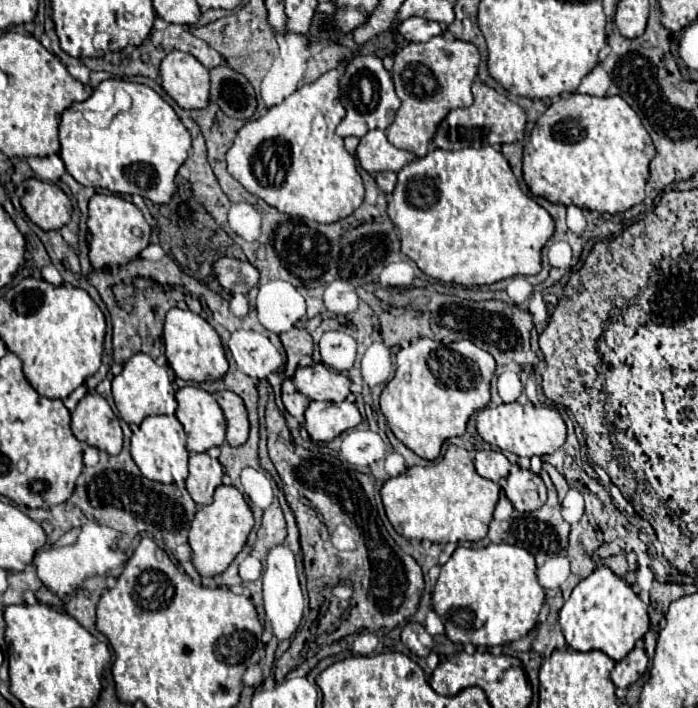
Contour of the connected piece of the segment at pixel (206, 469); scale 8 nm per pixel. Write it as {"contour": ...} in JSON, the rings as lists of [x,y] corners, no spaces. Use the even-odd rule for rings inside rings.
{"contour":[[[207,453],[189,455],[189,477],[187,491],[197,505],[209,505],[213,491],[221,485],[223,469]]]}

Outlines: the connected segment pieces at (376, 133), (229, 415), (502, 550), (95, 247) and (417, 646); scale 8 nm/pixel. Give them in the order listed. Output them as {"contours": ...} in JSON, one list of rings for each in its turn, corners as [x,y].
{"contours":[[[[373,129],[365,137],[361,137],[357,147],[357,159],[367,173],[379,173],[379,171],[397,173],[407,163],[411,163],[415,155],[409,151],[397,149],[393,143],[389,143],[385,131]]],[[[219,391],[215,393],[215,401],[227,419],[227,443],[231,447],[241,447],[249,435],[249,421],[243,399],[231,391]]],[[[491,543],[481,549],[455,549],[451,559],[441,565],[431,601],[453,643],[495,647],[511,643],[535,627],[545,603],[545,591],[537,581],[535,559],[529,551],[515,545]]],[[[95,193],[89,201],[89,261],[93,269],[103,269],[109,265],[127,265],[137,259],[139,253],[151,243],[151,225],[143,213],[123,197]]],[[[407,623],[407,627],[401,631],[401,641],[417,657],[427,657],[435,647],[433,637],[425,631],[421,623]]]]}

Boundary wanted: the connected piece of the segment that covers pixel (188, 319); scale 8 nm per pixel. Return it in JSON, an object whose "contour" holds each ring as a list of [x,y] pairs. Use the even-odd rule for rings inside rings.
{"contour":[[[171,309],[165,319],[163,341],[165,341],[165,357],[169,361],[169,367],[183,381],[195,381],[195,383],[217,381],[227,373],[227,359],[221,339],[201,315],[193,311]]]}

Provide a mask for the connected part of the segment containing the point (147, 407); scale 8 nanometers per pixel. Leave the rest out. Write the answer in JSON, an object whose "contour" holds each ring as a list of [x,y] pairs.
{"contour":[[[137,353],[125,365],[123,371],[113,379],[113,399],[119,417],[127,423],[139,425],[149,415],[173,415],[177,409],[175,389],[167,377],[167,371],[159,367],[149,355]]]}

